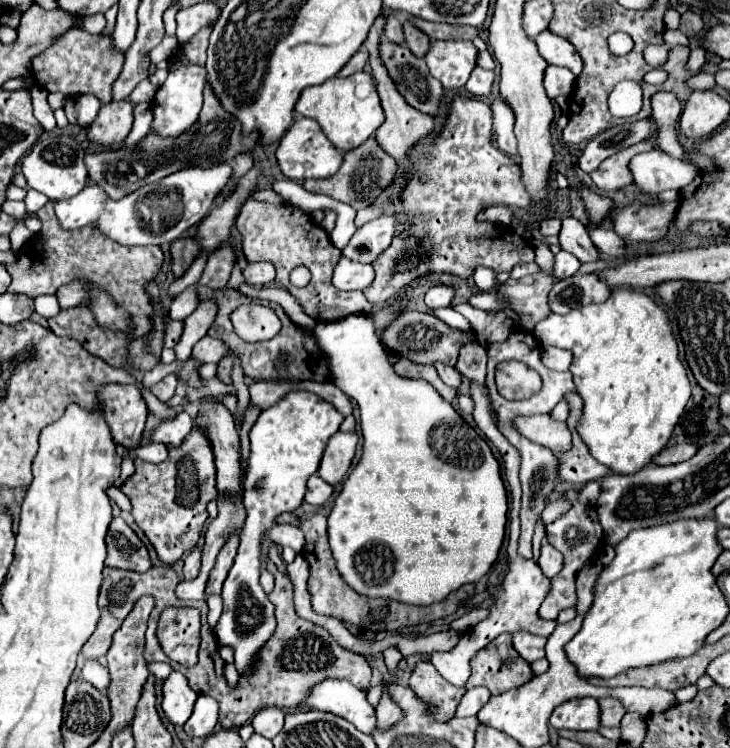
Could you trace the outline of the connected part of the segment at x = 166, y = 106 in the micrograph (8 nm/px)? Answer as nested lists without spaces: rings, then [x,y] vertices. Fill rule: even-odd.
[[[195,64],[181,66],[175,72],[169,72],[167,82],[157,90],[153,98],[153,130],[157,130],[161,136],[175,136],[183,132],[185,128],[193,126],[197,122],[197,116],[203,106],[203,86],[207,82],[207,70]]]

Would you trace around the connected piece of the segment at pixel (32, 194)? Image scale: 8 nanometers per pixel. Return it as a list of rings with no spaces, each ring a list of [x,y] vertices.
[[[29,189],[27,191],[24,202],[26,204],[27,211],[36,213],[48,202],[48,200],[49,199],[44,194],[34,189]]]

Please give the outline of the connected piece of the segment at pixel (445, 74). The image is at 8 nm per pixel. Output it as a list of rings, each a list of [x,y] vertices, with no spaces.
[[[437,40],[429,48],[425,62],[429,72],[447,90],[461,90],[477,62],[477,48],[469,40]]]

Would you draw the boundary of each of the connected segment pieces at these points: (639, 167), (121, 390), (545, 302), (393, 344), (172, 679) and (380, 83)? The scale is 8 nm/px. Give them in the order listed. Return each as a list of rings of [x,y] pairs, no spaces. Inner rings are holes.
[[[661,150],[637,154],[629,162],[629,170],[633,174],[635,186],[645,194],[659,194],[663,190],[681,190],[697,174],[697,168],[677,158],[671,158]]]
[[[107,384],[99,398],[105,406],[105,420],[111,428],[113,440],[125,450],[135,450],[143,438],[147,404],[135,386]]]
[[[531,240],[535,250],[535,262],[541,266],[539,274],[525,276],[521,280],[507,280],[499,286],[499,294],[507,300],[507,306],[519,314],[523,328],[533,330],[537,322],[551,314],[549,310],[549,290],[553,288],[553,254],[541,240]]]
[[[415,310],[399,312],[395,322],[385,326],[385,330],[381,332],[381,344],[385,346],[387,352],[391,352],[399,358],[409,358],[411,362],[417,362],[417,364],[443,362],[445,366],[455,366],[463,344],[471,338],[473,338],[473,332],[453,330],[451,326],[441,322],[439,318],[435,318],[431,314],[415,312]]]
[[[173,672],[163,684],[163,712],[171,724],[183,726],[195,706],[197,692],[189,686],[187,678],[181,672]]]
[[[379,16],[379,18],[375,20],[375,24],[371,26],[369,36],[367,36],[365,44],[363,44],[363,46],[369,50],[371,74],[373,74],[375,82],[377,82],[377,92],[379,92],[379,98],[381,98],[381,104],[383,104],[383,110],[385,110],[385,122],[383,122],[383,126],[375,132],[375,140],[379,142],[379,146],[381,146],[389,156],[393,156],[393,158],[399,162],[401,172],[403,172],[403,170],[405,170],[405,156],[407,156],[409,148],[411,148],[415,142],[419,142],[425,134],[429,134],[429,132],[433,130],[433,118],[427,116],[427,114],[423,114],[423,112],[419,112],[419,110],[415,110],[415,108],[411,108],[411,106],[405,102],[405,98],[397,92],[397,88],[393,86],[393,80],[389,78],[389,74],[387,74],[387,70],[385,70],[381,58],[379,58],[379,40],[381,40],[381,34],[383,34],[383,26],[385,26],[385,18]]]

